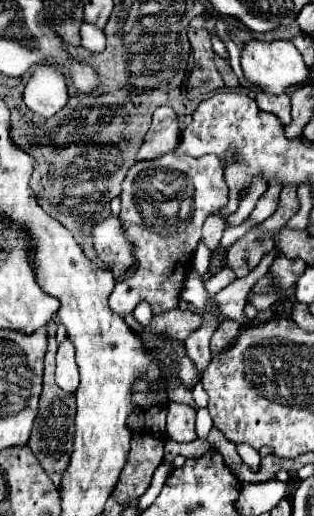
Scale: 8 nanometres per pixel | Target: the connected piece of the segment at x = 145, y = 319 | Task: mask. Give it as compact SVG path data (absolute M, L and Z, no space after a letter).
M141 302L135 312L133 312L135 320L141 324L141 326L149 326L151 320L153 320L153 314L151 314L151 306L147 306L147 302Z

